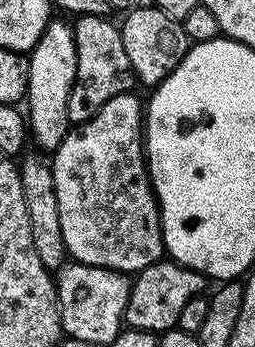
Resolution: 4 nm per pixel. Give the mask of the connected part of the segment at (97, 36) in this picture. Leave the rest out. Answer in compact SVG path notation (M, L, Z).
M79 16L73 21L76 42L76 78L72 94L68 94L68 118L71 125L88 122L116 94L135 87L134 71L124 50L122 30L113 19L104 16Z

